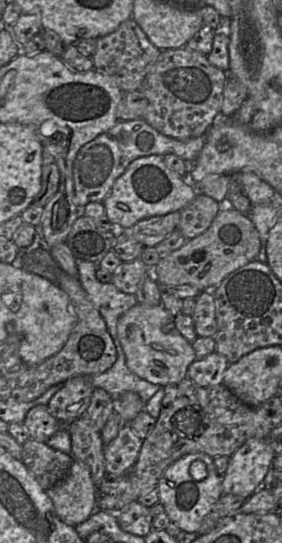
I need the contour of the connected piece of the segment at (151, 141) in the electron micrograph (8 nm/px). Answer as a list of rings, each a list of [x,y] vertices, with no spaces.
[[[144,119],[118,121],[107,132],[98,135],[79,150],[73,164],[74,204],[84,208],[90,202],[103,202],[116,179],[135,159],[149,155],[174,154],[183,160],[195,162],[206,141],[206,135],[178,140],[158,132]]]

